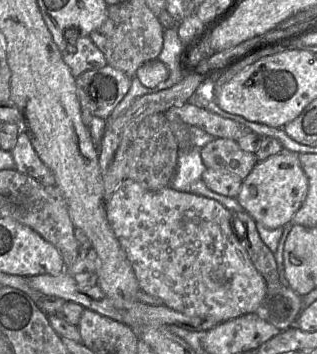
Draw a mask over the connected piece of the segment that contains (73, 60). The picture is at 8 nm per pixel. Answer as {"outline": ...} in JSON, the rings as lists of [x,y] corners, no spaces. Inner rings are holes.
{"outline":[[[78,30],[70,32],[70,42],[76,51],[70,53],[65,48],[62,52],[62,58],[71,70],[72,75],[77,78],[88,70],[100,69],[108,65],[105,55],[94,44],[89,35],[80,35]]]}

